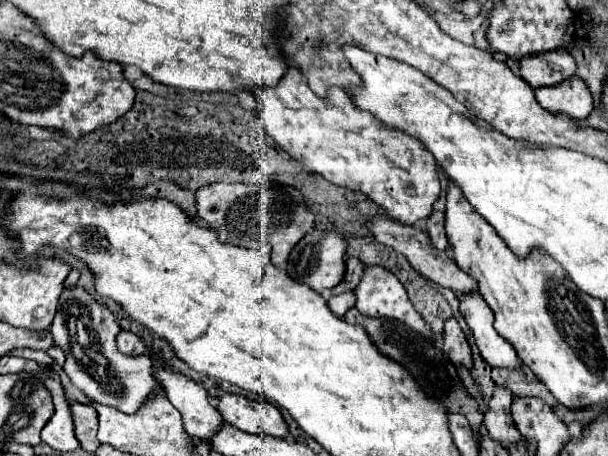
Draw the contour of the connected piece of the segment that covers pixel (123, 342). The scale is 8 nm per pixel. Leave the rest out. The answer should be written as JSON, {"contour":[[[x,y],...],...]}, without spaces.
{"contour":[[[121,330],[117,336],[117,348],[119,352],[127,354],[127,356],[139,356],[145,354],[145,344],[141,342],[141,338],[137,338],[133,332]]]}

